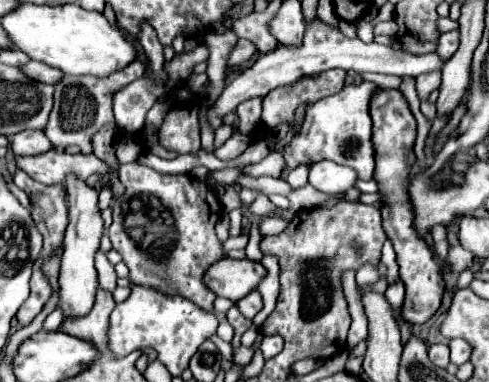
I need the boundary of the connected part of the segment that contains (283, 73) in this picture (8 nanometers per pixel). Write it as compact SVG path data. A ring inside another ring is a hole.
M316 17L312 21L306 21L306 35L300 45L278 45L274 51L260 55L252 67L248 67L246 71L236 75L226 85L226 89L222 91L218 101L208 109L208 123L212 129L218 129L224 123L222 121L224 115L232 113L242 101L252 99L252 97L264 97L278 85L288 85L288 83L294 83L298 77L318 75L326 69L336 69L338 65L342 65L340 69L346 69L346 71L354 69L356 73L372 71L372 73L384 73L384 75L396 75L396 77L418 77L422 73L442 71L444 63L446 61L438 53L412 55L412 53L396 51L386 45L378 45L378 43L366 45L360 39L348 39L340 33L338 27L328 25L320 17ZM318 65L332 65L332 67L318 67Z

